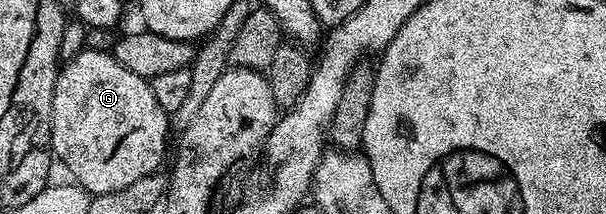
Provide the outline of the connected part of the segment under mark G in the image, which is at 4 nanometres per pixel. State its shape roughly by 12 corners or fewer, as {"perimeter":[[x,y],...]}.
{"perimeter":[[83,47],[60,68],[51,152],[88,194],[169,157],[150,80]]}

